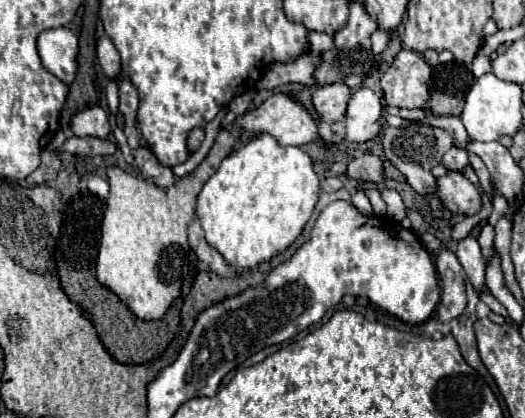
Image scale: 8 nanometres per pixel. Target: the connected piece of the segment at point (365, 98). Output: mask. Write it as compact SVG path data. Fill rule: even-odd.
M361 87L351 95L347 105L347 139L355 143L369 141L379 135L379 119L383 115L383 105L379 95L369 89Z

